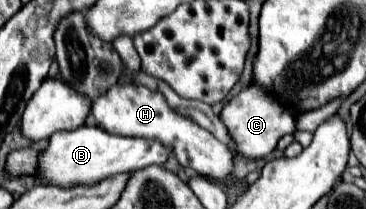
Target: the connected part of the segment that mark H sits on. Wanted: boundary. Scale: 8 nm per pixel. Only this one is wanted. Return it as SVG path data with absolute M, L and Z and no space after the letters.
M132 83L114 85L92 103L92 115L96 119L96 125L112 135L158 139L166 147L172 147L174 157L180 161L180 165L192 167L206 179L224 181L232 175L234 153L224 147L210 131L200 129L198 123L176 115L176 111L172 111L164 97L160 97L156 91L150 91L146 87L132 87Z

